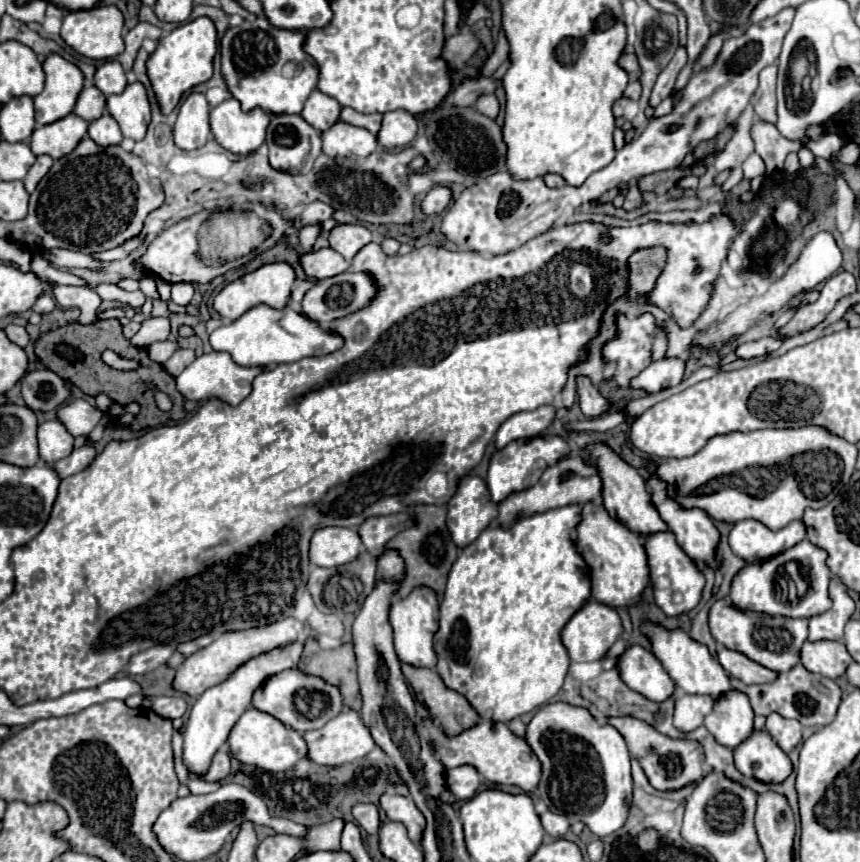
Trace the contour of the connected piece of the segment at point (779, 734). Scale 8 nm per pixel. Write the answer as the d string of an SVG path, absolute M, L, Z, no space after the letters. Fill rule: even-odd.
M778 713L766 717L766 731L786 753L790 753L802 739L802 725L796 719L782 719Z

